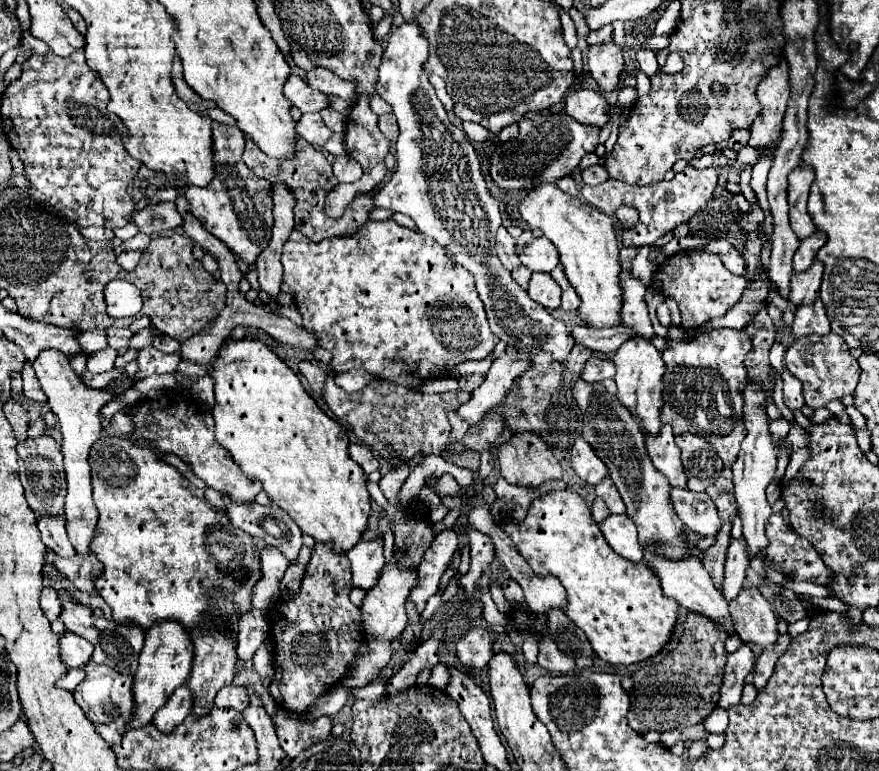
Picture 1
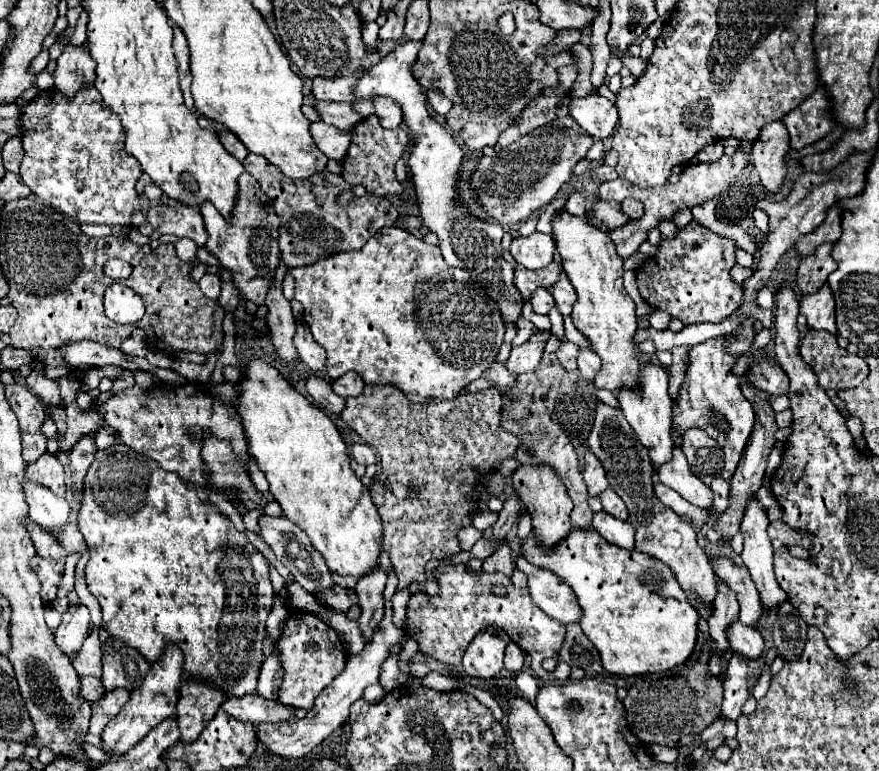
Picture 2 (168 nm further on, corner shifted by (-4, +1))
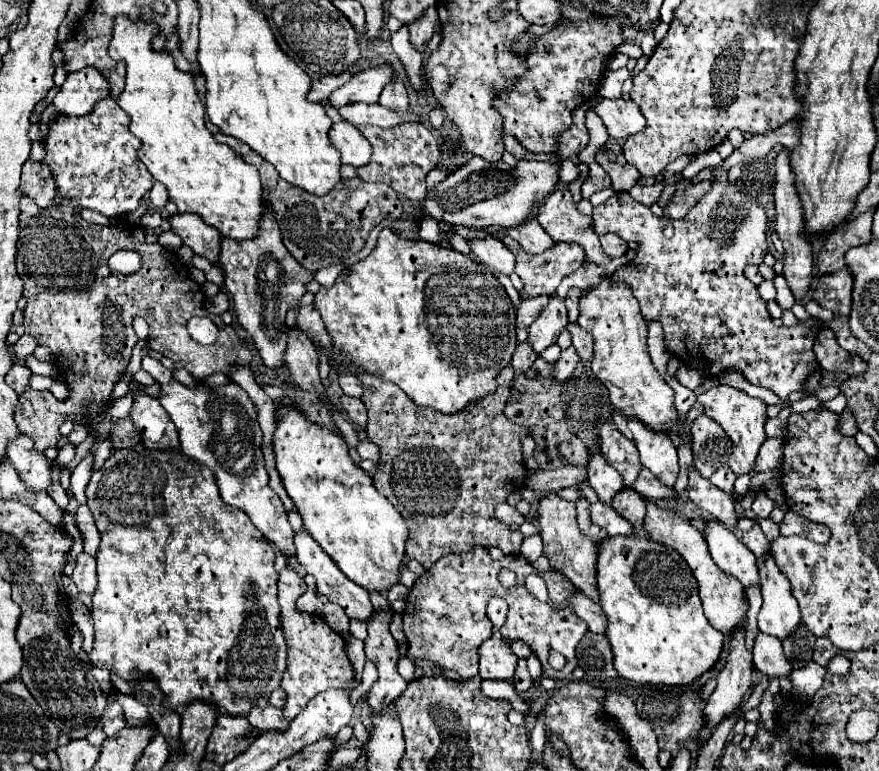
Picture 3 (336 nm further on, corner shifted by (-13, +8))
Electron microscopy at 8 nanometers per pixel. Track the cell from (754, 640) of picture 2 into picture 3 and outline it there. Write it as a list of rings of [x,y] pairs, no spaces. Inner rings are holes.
[[[757,633],[753,645],[753,665],[767,677],[789,677],[791,665],[783,655],[779,639],[773,639],[765,633]]]

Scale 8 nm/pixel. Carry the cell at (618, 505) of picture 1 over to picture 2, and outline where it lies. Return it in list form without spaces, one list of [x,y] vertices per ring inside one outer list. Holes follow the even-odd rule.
[[[606,488],[602,494],[600,494],[600,500],[602,500],[602,506],[608,514],[612,514],[614,518],[620,518],[620,520],[626,520],[628,518],[628,510],[622,502],[622,498],[612,490],[612,488]]]

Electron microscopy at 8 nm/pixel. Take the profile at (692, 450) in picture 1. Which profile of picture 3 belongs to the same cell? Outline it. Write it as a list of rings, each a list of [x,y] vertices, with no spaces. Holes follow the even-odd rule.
[[[699,415],[693,421],[691,437],[695,467],[705,479],[709,479],[719,467],[723,467],[729,461],[733,453],[731,441],[721,429],[721,425],[707,415]]]

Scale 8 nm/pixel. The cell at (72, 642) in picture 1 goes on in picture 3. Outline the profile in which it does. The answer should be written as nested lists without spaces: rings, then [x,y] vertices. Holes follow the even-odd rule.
[[[85,551],[77,555],[73,581],[81,593],[93,593],[97,587],[97,573],[95,573],[95,557],[87,555]]]

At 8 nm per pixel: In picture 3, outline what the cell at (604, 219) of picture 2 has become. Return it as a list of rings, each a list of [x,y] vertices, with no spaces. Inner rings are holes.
[[[721,165],[713,167],[713,173],[711,173],[711,191],[707,195],[703,195],[695,207],[685,215],[685,219],[679,219],[679,221],[667,221],[665,217],[655,217],[651,213],[649,207],[633,201],[629,197],[629,193],[615,193],[611,199],[607,199],[603,205],[595,207],[593,209],[593,223],[595,223],[595,233],[597,235],[605,235],[605,233],[617,233],[621,235],[621,239],[629,237],[629,241],[635,241],[637,243],[637,257],[633,261],[629,261],[627,265],[623,265],[621,269],[617,269],[613,275],[611,275],[611,283],[625,283],[631,287],[633,291],[633,297],[639,301],[639,307],[641,307],[641,315],[643,319],[649,323],[649,321],[659,321],[663,325],[663,341],[665,341],[665,347],[671,355],[675,355],[677,359],[681,359],[685,365],[697,369],[703,377],[719,377],[725,369],[735,369],[739,373],[743,373],[743,377],[751,383],[751,385],[759,385],[759,387],[765,387],[765,389],[771,389],[777,397],[781,399],[787,399],[789,393],[793,391],[801,391],[807,377],[817,369],[817,359],[815,359],[815,353],[813,353],[813,343],[815,343],[815,331],[811,327],[807,327],[805,323],[797,323],[797,325],[791,325],[791,327],[775,327],[771,323],[771,315],[767,311],[767,305],[765,301],[759,297],[757,293],[757,287],[753,283],[749,283],[749,279],[745,279],[743,275],[743,269],[745,265],[753,263],[753,265],[759,265],[763,263],[767,251],[769,251],[769,243],[767,243],[767,213],[765,213],[765,207],[761,203],[757,203],[757,199],[745,195],[745,193],[739,193],[739,189],[735,187],[735,183],[729,181],[729,171],[723,169]],[[747,207],[753,207],[753,223],[751,219],[747,217],[745,209]]]

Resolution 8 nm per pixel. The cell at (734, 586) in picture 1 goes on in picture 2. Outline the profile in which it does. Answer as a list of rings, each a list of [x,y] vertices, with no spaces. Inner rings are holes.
[[[718,580],[718,594],[714,600],[714,612],[708,618],[710,624],[710,636],[716,642],[716,652],[724,652],[728,648],[728,640],[724,638],[724,630],[728,622],[734,622],[738,618],[738,600],[732,588],[724,582]]]

